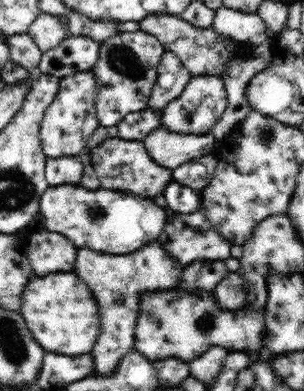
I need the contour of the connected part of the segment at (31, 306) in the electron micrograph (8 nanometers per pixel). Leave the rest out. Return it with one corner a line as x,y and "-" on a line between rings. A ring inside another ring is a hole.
55,272
31,278
21,294
19,312
35,340
47,352
61,353
65,356
89,354
101,332
97,299
85,281
74,272

